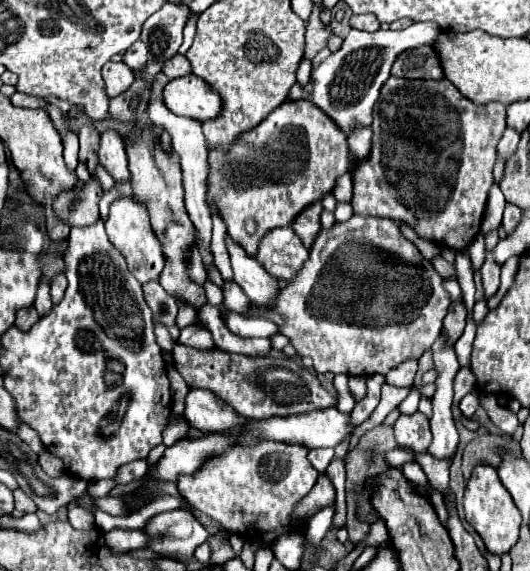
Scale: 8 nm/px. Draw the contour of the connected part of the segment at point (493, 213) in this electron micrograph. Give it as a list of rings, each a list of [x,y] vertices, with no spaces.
[[[496,183],[492,189],[490,189],[490,197],[488,197],[488,205],[486,205],[486,217],[484,217],[484,223],[482,223],[482,233],[486,235],[490,229],[498,227],[500,221],[502,221],[502,211],[504,211],[504,205],[506,205],[506,199],[500,191],[500,185]]]

